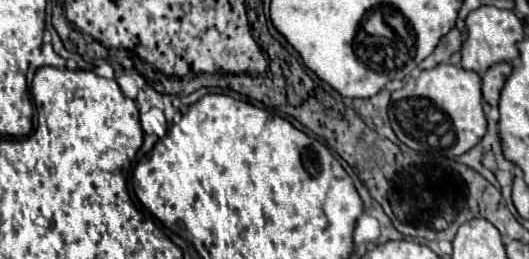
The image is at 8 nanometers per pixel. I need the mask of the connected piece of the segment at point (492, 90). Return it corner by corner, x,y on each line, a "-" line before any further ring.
496,63
492,65
486,75
482,77
482,95
484,95
484,101
492,107
498,105
498,99
500,99
500,91
504,87
504,79
512,73
512,65
510,63

